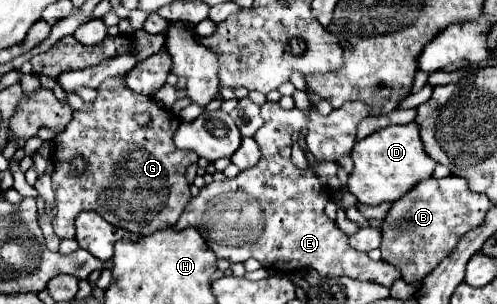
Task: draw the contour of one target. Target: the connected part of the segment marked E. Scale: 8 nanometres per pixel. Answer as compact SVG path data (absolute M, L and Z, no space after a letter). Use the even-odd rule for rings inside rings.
M361 101L345 103L329 115L317 113L315 107L309 107L307 111L297 107L285 111L279 103L265 103L261 107L265 125L253 137L263 153L259 163L241 171L235 179L213 181L211 185L205 185L201 193L189 201L175 229L197 227L215 255L233 263L243 263L249 257L255 257L265 269L279 273L311 267L321 277L345 275L351 279L375 281L391 287L401 273L391 263L383 259L373 261L367 257L367 253L359 253L349 247L347 235L324 213L325 203L331 199L331 193L321 185L315 173L319 163L335 161L351 153L351 147L357 139L357 125L367 115L369 105ZM301 129L307 133L307 149L317 159L309 165L309 169L299 169L291 159L293 133L299 133ZM253 223L261 223L263 227L255 227Z

